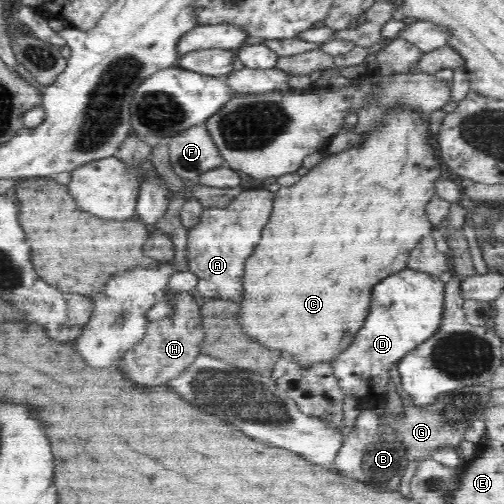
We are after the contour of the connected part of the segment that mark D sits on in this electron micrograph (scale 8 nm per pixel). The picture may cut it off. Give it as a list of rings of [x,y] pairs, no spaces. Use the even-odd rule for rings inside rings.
[[[408,268],[402,270],[402,272],[391,274],[388,278],[380,281],[380,284],[374,286],[371,309],[364,326],[360,327],[360,331],[356,334],[354,342],[348,346],[348,349],[344,350],[342,354],[338,354],[330,363],[334,375],[336,375],[336,380],[347,396],[382,398],[382,396],[388,394],[392,387],[388,383],[390,369],[397,367],[398,362],[406,354],[412,353],[412,350],[415,350],[418,345],[428,341],[439,332],[444,310],[445,288],[445,278]]]

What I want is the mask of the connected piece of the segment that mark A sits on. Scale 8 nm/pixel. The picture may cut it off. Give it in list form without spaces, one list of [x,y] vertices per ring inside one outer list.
[[[263,186],[246,188],[226,207],[205,208],[200,220],[187,229],[187,270],[198,277],[198,283],[190,293],[199,307],[200,304],[204,304],[206,298],[222,298],[240,305],[244,298],[244,290],[242,290],[244,288],[244,283],[242,283],[244,264],[250,258],[256,244],[260,242],[262,230],[269,218],[268,214],[274,206],[274,199],[275,193],[264,189]]]

